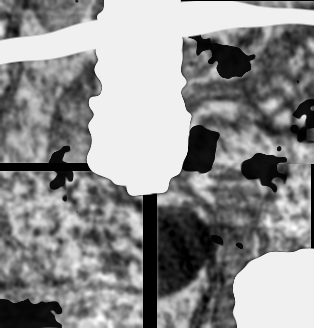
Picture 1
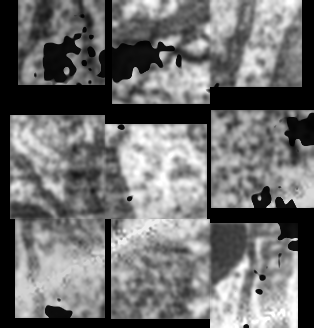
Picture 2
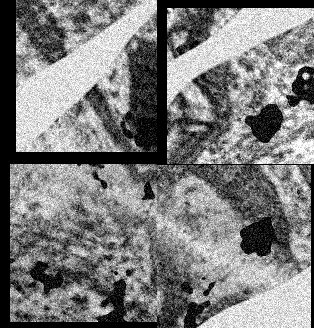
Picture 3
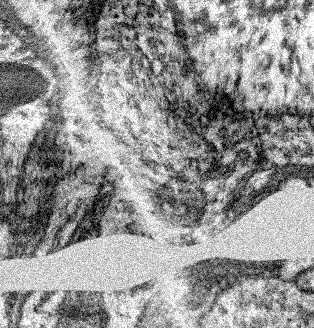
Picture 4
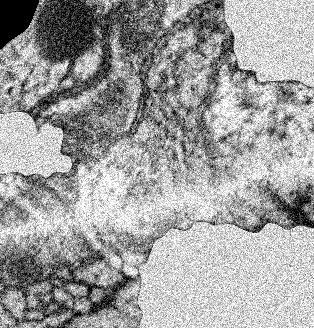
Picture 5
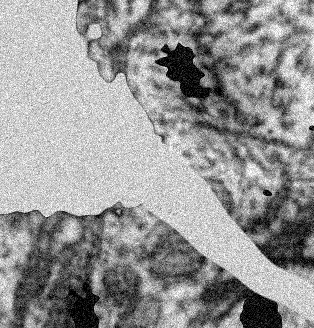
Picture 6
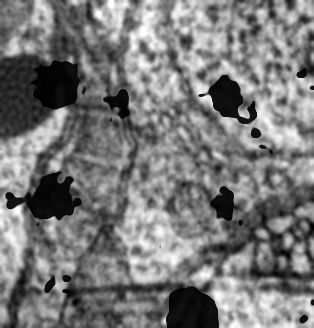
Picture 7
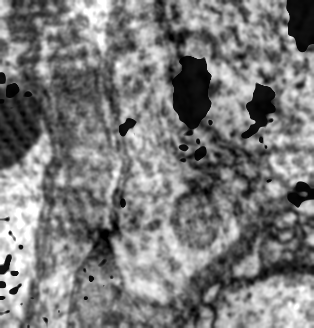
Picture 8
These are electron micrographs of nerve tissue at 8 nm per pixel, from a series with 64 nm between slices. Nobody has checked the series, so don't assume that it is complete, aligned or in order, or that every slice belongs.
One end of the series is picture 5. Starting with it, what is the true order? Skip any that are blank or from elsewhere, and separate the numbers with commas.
5, 7, 8, 1, 2, 3, 4, 6

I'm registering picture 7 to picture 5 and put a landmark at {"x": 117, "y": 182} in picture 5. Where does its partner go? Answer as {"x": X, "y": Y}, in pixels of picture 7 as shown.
{"x": 153, "y": 206}

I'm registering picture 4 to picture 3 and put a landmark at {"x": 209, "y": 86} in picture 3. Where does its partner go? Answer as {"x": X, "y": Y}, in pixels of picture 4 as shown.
{"x": 268, "y": 189}

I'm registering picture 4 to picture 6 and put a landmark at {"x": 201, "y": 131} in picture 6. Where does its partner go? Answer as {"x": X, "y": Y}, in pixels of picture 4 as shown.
{"x": 174, "y": 131}

